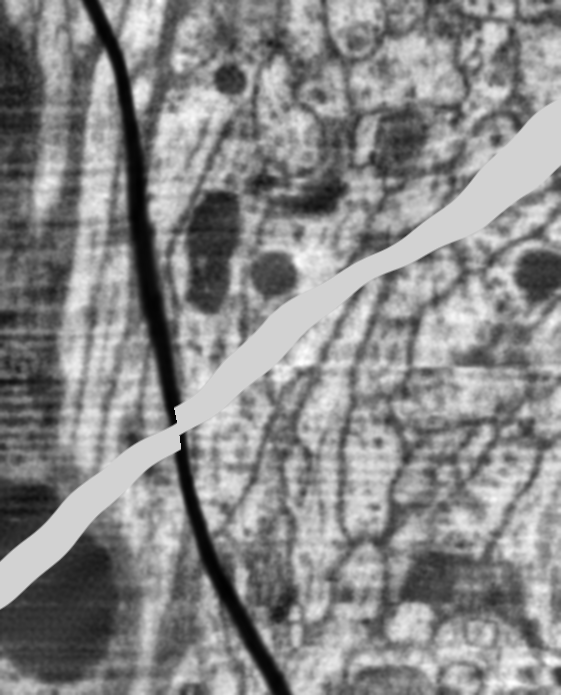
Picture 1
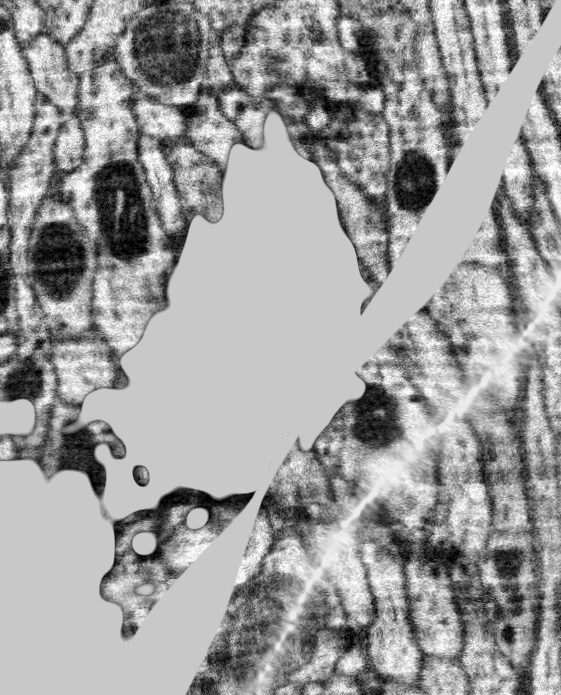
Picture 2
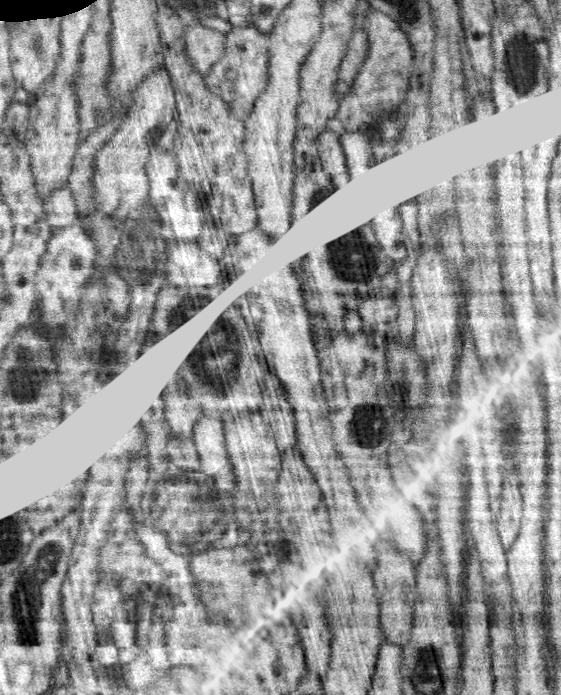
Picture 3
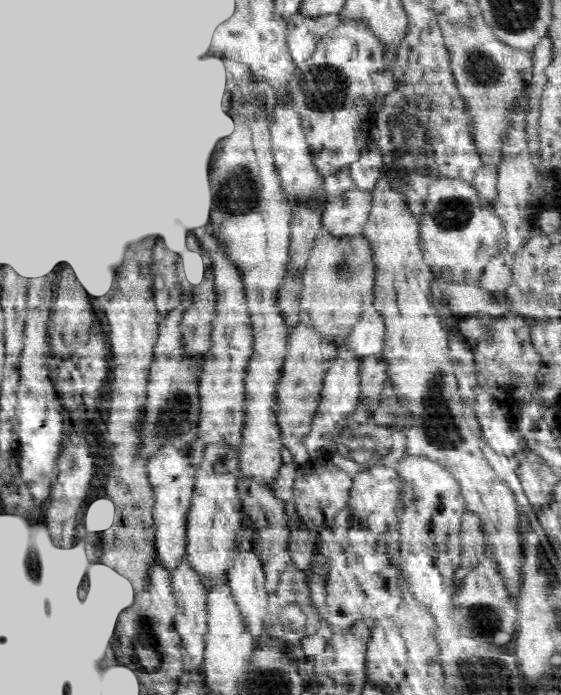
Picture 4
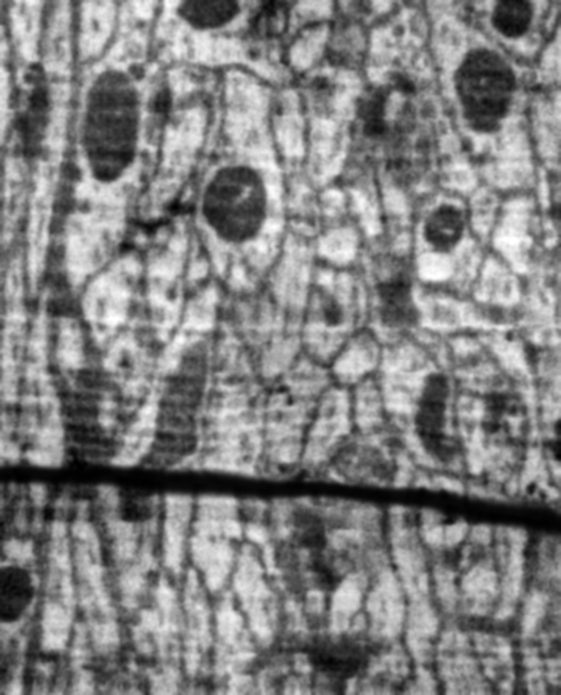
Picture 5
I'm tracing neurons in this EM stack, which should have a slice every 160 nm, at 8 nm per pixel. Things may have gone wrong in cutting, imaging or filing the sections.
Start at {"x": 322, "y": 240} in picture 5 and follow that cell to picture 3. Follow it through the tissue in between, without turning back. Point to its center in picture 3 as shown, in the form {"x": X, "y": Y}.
{"x": 189, "y": 267}

